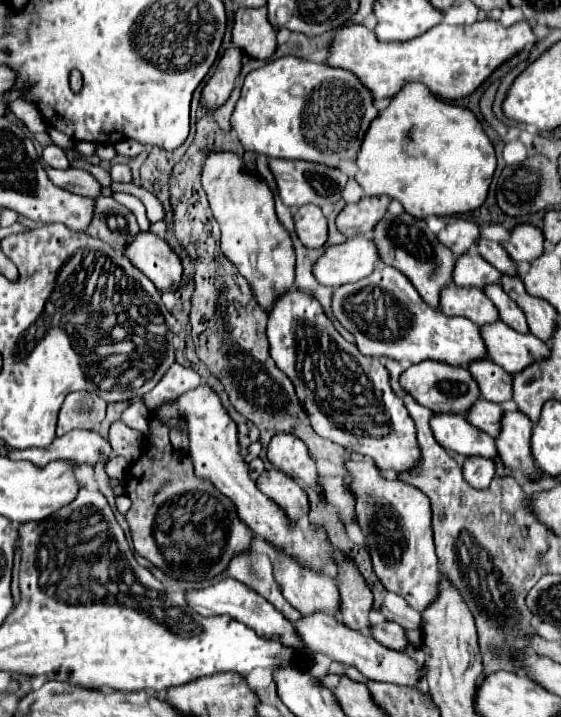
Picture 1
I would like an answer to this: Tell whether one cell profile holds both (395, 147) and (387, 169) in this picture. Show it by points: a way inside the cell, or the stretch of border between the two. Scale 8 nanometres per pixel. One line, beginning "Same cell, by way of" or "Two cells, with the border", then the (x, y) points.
Same cell, by way of (384, 158)

